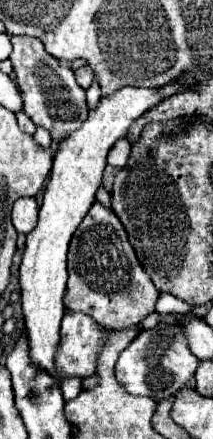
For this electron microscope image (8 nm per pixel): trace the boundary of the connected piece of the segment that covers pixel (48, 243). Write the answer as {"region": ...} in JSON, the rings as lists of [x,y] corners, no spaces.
{"region":[[[191,75],[181,77],[177,83],[161,89],[123,87],[113,95],[103,97],[97,109],[89,109],[89,119],[81,125],[81,129],[77,129],[57,147],[51,177],[43,195],[43,205],[39,209],[39,223],[27,235],[27,249],[23,253],[19,277],[31,359],[55,379],[59,379],[59,375],[55,371],[53,357],[59,343],[59,325],[65,315],[63,295],[67,285],[67,247],[75,229],[85,219],[89,207],[95,201],[95,193],[101,185],[101,175],[107,165],[107,153],[115,141],[127,133],[129,125],[141,117],[141,113],[157,105],[157,101],[165,99],[165,95],[173,95],[173,91],[181,91],[185,87],[195,87],[195,79]]]}

